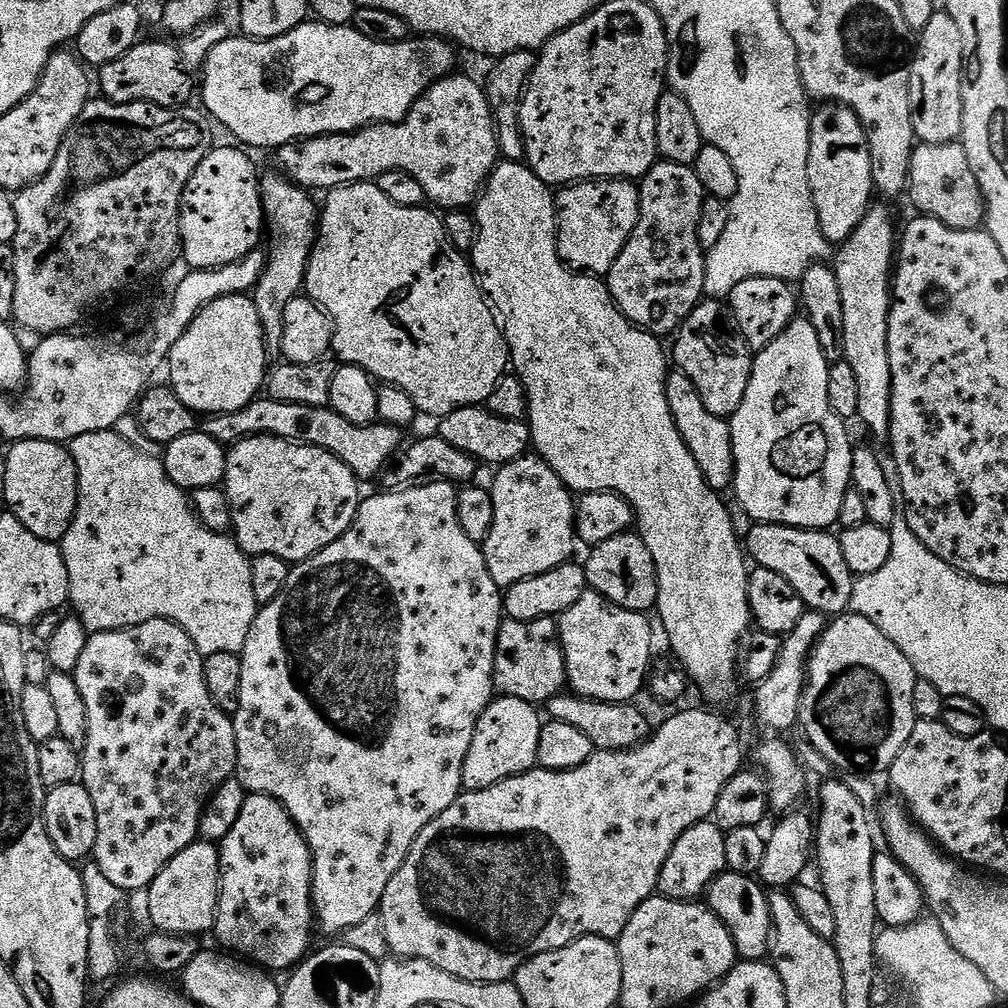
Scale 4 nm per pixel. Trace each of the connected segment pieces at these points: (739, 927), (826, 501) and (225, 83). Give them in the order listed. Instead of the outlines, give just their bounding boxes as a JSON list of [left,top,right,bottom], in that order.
[[706,871,772,962],[730,318,854,530],[198,22,457,150]]

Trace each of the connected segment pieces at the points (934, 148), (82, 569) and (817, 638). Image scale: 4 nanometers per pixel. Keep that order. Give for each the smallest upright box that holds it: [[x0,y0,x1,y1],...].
[[907,143,986,232],[59,430,258,657],[755,610,826,734]]

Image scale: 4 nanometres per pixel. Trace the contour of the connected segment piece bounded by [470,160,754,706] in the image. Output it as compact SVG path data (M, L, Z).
M504 160L497 163L496 167L492 170L492 175L488 177L487 184L484 185L478 199L474 204L474 215L476 218L476 225L478 226L478 234L476 235L476 244L470 253L470 263L480 281L480 286L484 290L484 295L490 301L502 327L504 330L504 340L508 344L508 355L510 357L510 368L515 375L520 377L522 386L526 390L528 395L528 415L526 417L526 423L532 430L532 442L531 447L535 449L541 460L544 460L554 470L554 474L558 474L558 478L562 478L562 482L573 493L583 494L585 492L617 492L620 497L624 499L628 505L631 506L634 513L634 524L638 529L638 535L642 538L642 542L646 542L646 550L650 550L650 558L654 558L654 566L656 567L656 573L658 574L658 598L656 599L655 611L660 612L660 620L664 623L664 632L668 635L668 644L672 647L672 652L676 655L676 660L679 667L682 669L685 677L689 681L692 680L700 687L700 692L709 700L709 705L720 706L716 704L728 704L736 696L736 672L738 676L738 665L742 660L742 648L740 652L740 643L745 640L749 635L748 627L753 627L754 621L752 618L752 611L750 610L750 598L748 597L748 573L750 571L749 561L746 559L745 549L742 547L742 540L736 537L736 524L732 521L732 516L728 513L728 508L723 504L721 493L715 492L710 485L706 482L706 478L702 478L702 470L698 470L698 462L694 462L694 454L690 454L690 450L686 446L686 442L682 442L682 434L678 434L678 426L674 422L674 418L670 414L670 402L666 402L666 382L668 381L668 374L670 371L670 360L664 357L664 348L659 339L653 336L650 332L645 332L644 329L636 327L635 324L630 323L622 313L620 308L614 302L614 298L610 294L607 283L603 279L597 278L591 274L577 274L573 269L569 268L560 258L560 250L556 246L556 234L558 231L558 213L556 211L556 197L553 189L546 182L542 182L542 178L538 178L538 174L534 174L527 163L517 162L515 160Z

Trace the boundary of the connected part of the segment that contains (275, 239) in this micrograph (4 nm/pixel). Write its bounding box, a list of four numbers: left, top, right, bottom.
[254,175,318,362]

